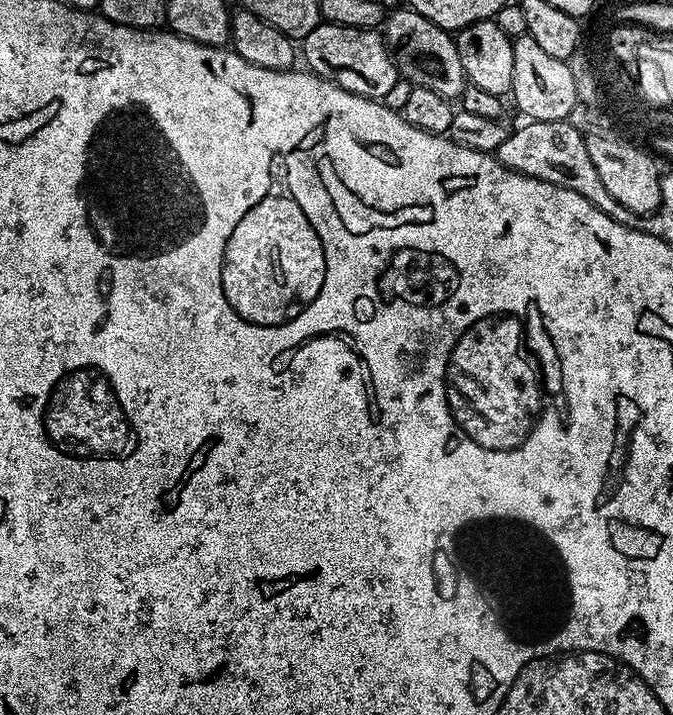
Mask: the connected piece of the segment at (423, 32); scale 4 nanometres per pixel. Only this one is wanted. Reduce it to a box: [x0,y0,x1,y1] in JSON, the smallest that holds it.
[382,6,466,101]

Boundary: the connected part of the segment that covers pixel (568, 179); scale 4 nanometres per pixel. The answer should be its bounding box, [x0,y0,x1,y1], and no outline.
[494,120,637,228]

